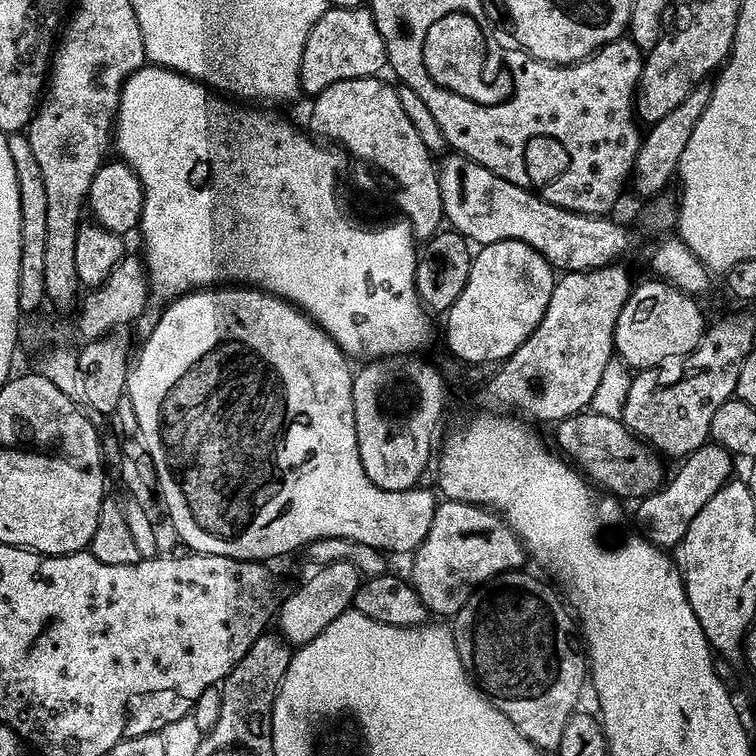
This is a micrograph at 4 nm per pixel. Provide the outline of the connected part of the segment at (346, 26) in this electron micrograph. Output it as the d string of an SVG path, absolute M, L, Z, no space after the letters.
M329 6L314 22L314 30L310 30L310 38L306 38L306 50L302 50L302 66L300 67L300 86L309 97L316 97L326 86L334 86L334 82L342 82L346 78L366 78L380 76L388 63L386 46L382 34L378 34L378 26L372 17L371 7L337 8Z

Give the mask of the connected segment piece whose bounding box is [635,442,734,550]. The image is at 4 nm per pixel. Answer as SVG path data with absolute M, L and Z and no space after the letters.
M715 442L703 444L698 450L683 457L679 461L680 469L677 470L676 477L673 480L671 477L659 492L652 492L635 505L635 527L639 535L657 548L675 549L686 534L690 522L694 522L694 514L698 514L698 510L702 510L702 506L706 506L706 502L710 502L710 498L714 498L714 494L718 494L718 490L722 490L722 486L733 479L732 463L732 453Z

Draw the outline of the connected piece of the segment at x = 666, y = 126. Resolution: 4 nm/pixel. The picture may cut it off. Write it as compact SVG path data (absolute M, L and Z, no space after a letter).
M705 82L699 84L697 88L685 100L678 102L666 118L662 118L657 124L651 125L647 129L648 137L645 135L640 142L640 149L636 155L636 164L632 167L630 177L631 187L636 187L636 192L640 198L651 198L661 195L668 183L673 183L677 175L682 150L686 150L686 142L690 142L690 134L694 134L694 126L698 126L698 118L702 118L702 110L710 102L712 84Z

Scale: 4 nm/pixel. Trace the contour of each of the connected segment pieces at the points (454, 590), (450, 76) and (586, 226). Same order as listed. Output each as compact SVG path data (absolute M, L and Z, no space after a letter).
M444 498L437 503L434 518L430 522L430 530L426 530L426 538L422 538L416 551L411 553L410 560L412 560L410 583L418 598L422 598L422 602L433 617L452 618L481 584L504 572L519 569L523 565L520 563L526 560L526 553L519 538L495 512L482 508L479 504L467 504Z
M451 12L443 18L432 20L426 30L423 58L426 72L443 89L465 95L474 100L474 92L480 92L486 76L486 38L481 21L465 12Z
M448 154L444 158L438 164L444 220L473 245L525 240L550 261L553 269L564 272L615 265L619 261L616 259L632 248L631 234L618 221L608 220L612 218L607 215L587 216L554 206L522 185L486 170L486 166L468 156Z

